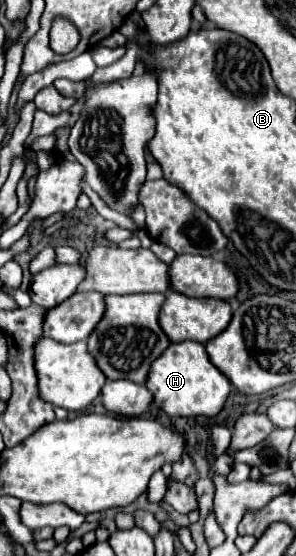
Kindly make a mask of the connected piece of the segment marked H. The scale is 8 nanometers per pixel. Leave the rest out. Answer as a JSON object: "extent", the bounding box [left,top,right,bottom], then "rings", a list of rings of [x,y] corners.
{"extent":[145,341,231,417],"rings":[[[197,341],[171,343],[153,361],[145,387],[151,391],[153,403],[169,417],[195,417],[195,415],[213,417],[223,409],[225,399],[231,391],[229,379],[209,361],[205,345]]]}

